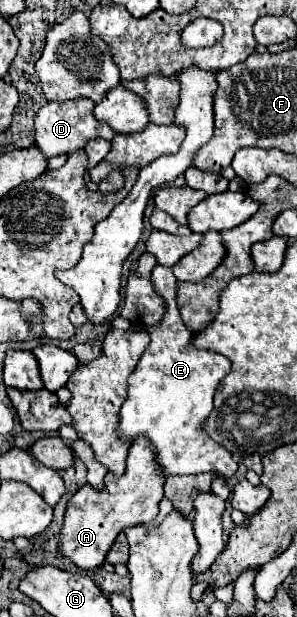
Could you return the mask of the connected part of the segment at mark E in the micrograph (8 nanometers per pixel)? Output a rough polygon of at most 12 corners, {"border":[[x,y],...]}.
{"border":[[156,265],[160,327],[128,377],[118,433],[150,437],[166,477],[232,477],[204,433],[220,353],[196,349],[178,279]]}

